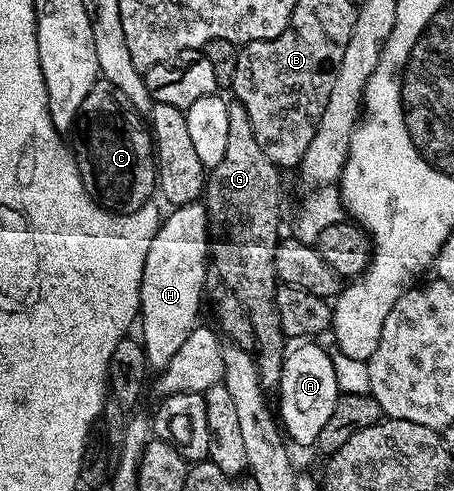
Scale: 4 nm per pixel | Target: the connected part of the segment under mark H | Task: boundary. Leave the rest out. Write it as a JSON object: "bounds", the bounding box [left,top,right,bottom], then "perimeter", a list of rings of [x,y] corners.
{"bounds":[140,201,208,372],"perimeter":[[[201,201],[187,206],[176,206],[171,214],[161,219],[156,236],[148,248],[148,256],[144,260],[144,272],[140,284],[140,341],[146,350],[149,365],[161,372],[176,356],[180,344],[188,340],[190,333],[199,325],[198,309],[202,306],[202,289],[206,286],[206,270],[208,274],[208,223],[206,207]]]}

